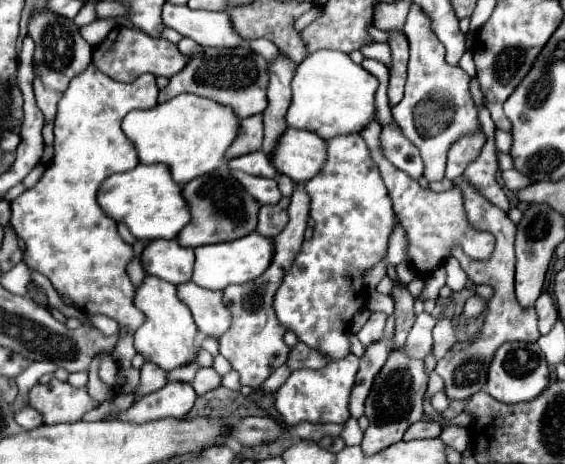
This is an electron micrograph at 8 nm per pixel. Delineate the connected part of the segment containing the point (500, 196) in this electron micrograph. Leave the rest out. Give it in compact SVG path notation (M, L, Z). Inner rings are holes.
M479 108L479 116L481 116L481 126L487 136L487 142L485 142L479 158L467 166L463 176L473 188L477 188L479 194L483 194L491 204L495 204L497 208L501 208L507 214L509 200L497 180L499 168L497 168L497 150L495 150L495 124L493 124L487 108Z

